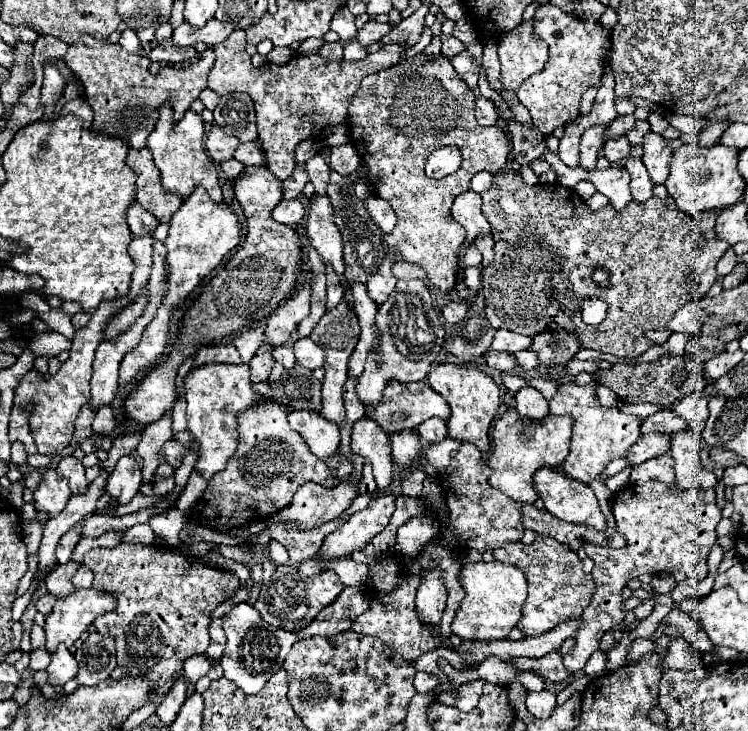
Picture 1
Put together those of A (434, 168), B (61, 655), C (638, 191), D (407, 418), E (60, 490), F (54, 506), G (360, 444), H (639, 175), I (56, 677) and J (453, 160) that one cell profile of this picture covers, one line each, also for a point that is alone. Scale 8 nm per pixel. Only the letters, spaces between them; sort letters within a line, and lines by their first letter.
A J
B I
C H
D
E F
G

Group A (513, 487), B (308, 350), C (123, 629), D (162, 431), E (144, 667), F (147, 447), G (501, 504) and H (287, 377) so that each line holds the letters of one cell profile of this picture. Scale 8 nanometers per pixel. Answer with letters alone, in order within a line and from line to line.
A
B
C E
D F
G
H

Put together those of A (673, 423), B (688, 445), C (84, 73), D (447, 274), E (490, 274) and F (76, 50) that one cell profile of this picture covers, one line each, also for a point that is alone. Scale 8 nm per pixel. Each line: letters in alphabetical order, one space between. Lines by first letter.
A
B
C F
D
E

